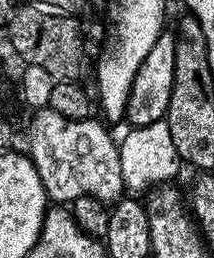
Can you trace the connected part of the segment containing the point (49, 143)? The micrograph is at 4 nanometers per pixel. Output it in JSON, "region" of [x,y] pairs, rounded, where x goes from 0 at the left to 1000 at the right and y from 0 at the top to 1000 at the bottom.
{"region":[[[234,415],[159,430],[145,453],[126,597],[192,682],[224,779],[327,791],[379,756],[425,756],[486,791],[533,791],[579,764],[589,725],[556,566],[467,461],[322,465]]]}

